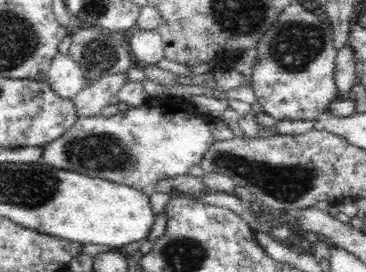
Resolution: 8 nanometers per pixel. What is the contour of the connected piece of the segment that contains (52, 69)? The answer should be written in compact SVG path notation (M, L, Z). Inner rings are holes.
M70 53L55 55L55 58L50 61L47 68L48 72L44 79L62 98L74 98L86 87L83 70L81 70L79 64L73 60Z

